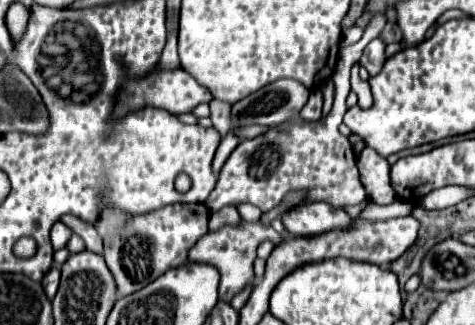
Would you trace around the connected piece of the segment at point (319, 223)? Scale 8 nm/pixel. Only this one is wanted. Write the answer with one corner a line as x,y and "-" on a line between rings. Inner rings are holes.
308,203
290,209
282,215
282,223
290,237
318,237
330,231
346,231
354,225
344,209
334,209
326,203

